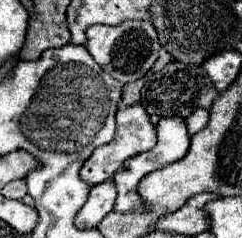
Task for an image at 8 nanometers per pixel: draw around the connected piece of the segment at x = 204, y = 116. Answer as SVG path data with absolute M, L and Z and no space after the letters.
M200 109L196 113L192 113L192 117L186 119L186 129L188 129L188 135L196 135L204 125L208 123L208 111L206 109Z

